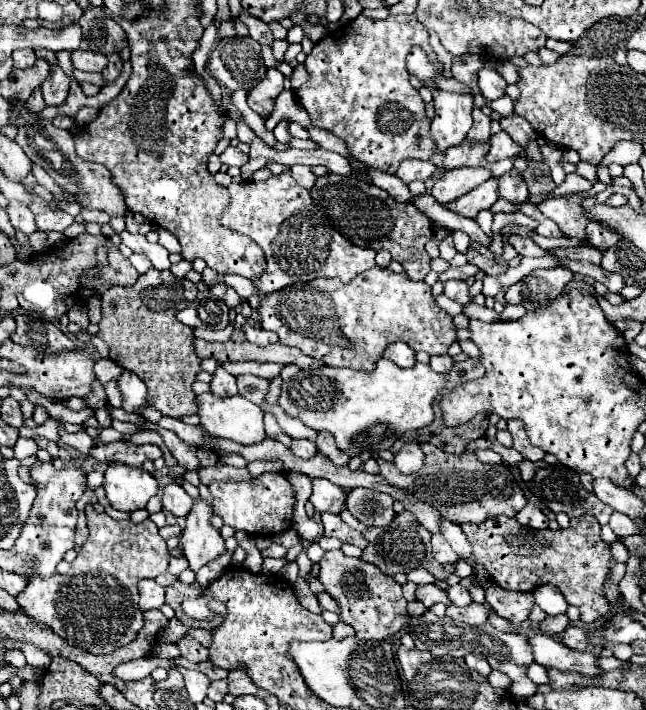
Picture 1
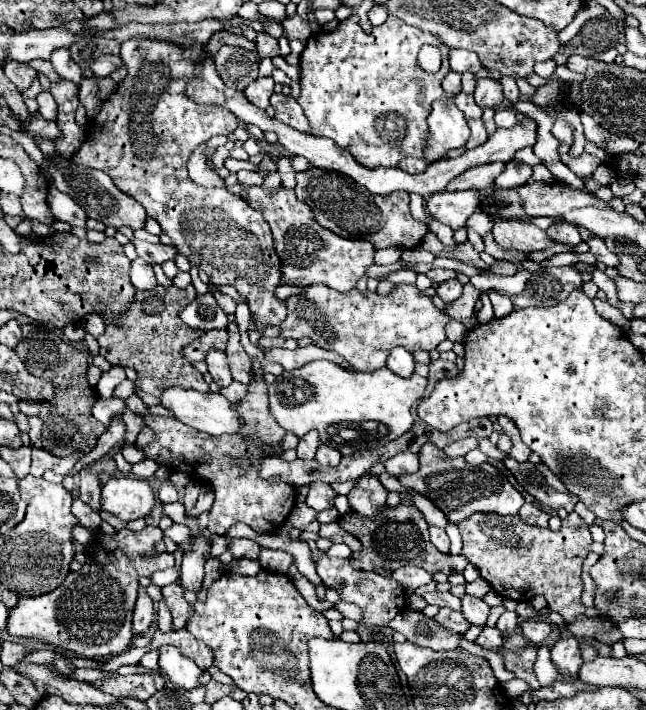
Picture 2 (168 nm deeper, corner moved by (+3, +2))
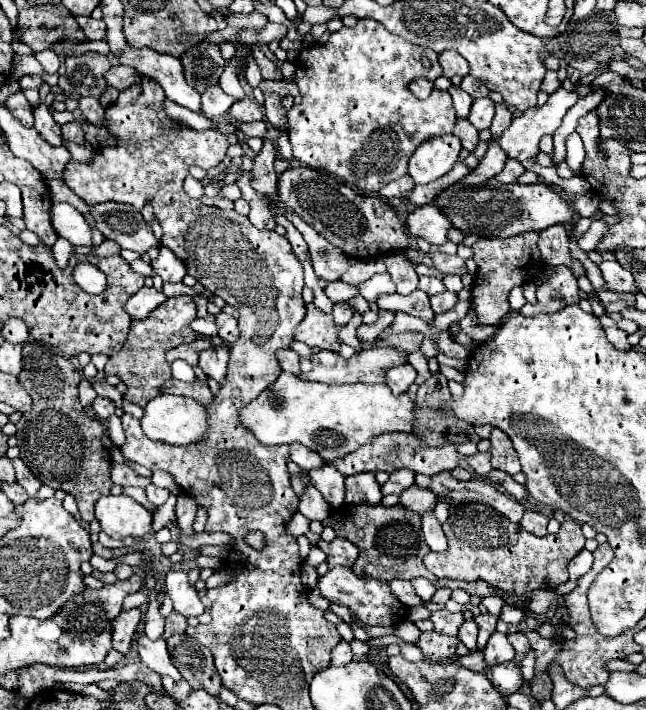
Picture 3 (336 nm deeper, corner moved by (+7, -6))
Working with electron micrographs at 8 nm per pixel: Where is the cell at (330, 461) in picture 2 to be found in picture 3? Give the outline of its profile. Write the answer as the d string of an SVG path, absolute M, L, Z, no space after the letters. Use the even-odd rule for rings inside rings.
M331 464L309 470L309 480L323 494L323 498L329 502L331 508L337 508L343 504L343 498L345 498L343 476L337 470L333 470Z

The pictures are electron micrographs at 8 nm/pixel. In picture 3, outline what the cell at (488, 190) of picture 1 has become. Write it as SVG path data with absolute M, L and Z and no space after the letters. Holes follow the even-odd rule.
M419 206L415 208L409 216L407 216L407 224L405 224L407 232L411 236L423 238L429 244L445 244L447 242L447 230L451 228L451 222L441 214L441 210L437 210L435 206Z

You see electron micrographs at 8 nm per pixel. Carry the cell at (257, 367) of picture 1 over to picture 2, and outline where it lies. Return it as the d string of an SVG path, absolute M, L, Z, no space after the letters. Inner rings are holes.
M307 346L307 348L297 348L297 350L285 350L285 348L271 348L265 352L265 360L267 362L279 362L285 370L293 370L293 368L301 368L303 364L307 362L313 362L313 360L331 360L343 368L349 368L351 366L341 360L341 356L333 354L333 352L327 352L323 348L317 348L317 346Z

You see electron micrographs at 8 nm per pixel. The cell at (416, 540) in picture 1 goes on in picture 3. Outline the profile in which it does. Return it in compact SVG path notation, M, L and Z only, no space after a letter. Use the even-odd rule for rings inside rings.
M357 504L357 506L339 506L335 510L331 510L329 518L323 520L323 526L331 526L337 536L343 536L347 540L351 540L353 544L359 546L359 558L355 562L355 566L351 568L357 576L363 578L377 578L377 580L393 580L393 578L403 578L403 580L413 580L417 576L427 578L435 588L463 588L469 594L479 594L479 596L499 596L503 598L503 602L507 602L509 606L515 606L523 612L535 612L535 614L545 614L551 606L551 602L555 600L555 592L553 590L533 590L529 594L529 598L525 598L525 602L521 602L521 598L517 598L517 594L505 594L489 584L485 584L483 580L475 580L475 582L463 582L463 580L447 580L447 578L437 578L433 576L425 566L423 566L423 556L429 552L429 546L425 546L425 540L421 538L421 516L413 514L413 510L405 510L401 504L397 506L369 506L369 504Z

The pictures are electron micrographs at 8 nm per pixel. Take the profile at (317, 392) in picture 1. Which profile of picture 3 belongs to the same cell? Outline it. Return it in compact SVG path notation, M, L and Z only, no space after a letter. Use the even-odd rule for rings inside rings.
M281 372L281 376L273 382L273 386L269 386L269 390L265 390L261 396L249 402L239 414L239 422L245 428L249 428L261 444L279 446L279 444L301 442L303 446L321 454L323 460L343 458L345 454L355 452L365 442L385 432L413 432L413 420L415 420L415 404L409 400L407 394L401 394L395 398L387 384L341 384L337 386L337 384L301 380L289 372Z

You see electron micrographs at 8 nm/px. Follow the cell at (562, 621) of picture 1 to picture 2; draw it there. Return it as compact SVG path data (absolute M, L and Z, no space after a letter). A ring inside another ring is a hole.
M531 618L531 620L525 620L521 624L521 632L523 636L533 642L533 644L541 644L549 634L551 634L551 624L543 622L543 620L537 620L537 618Z

